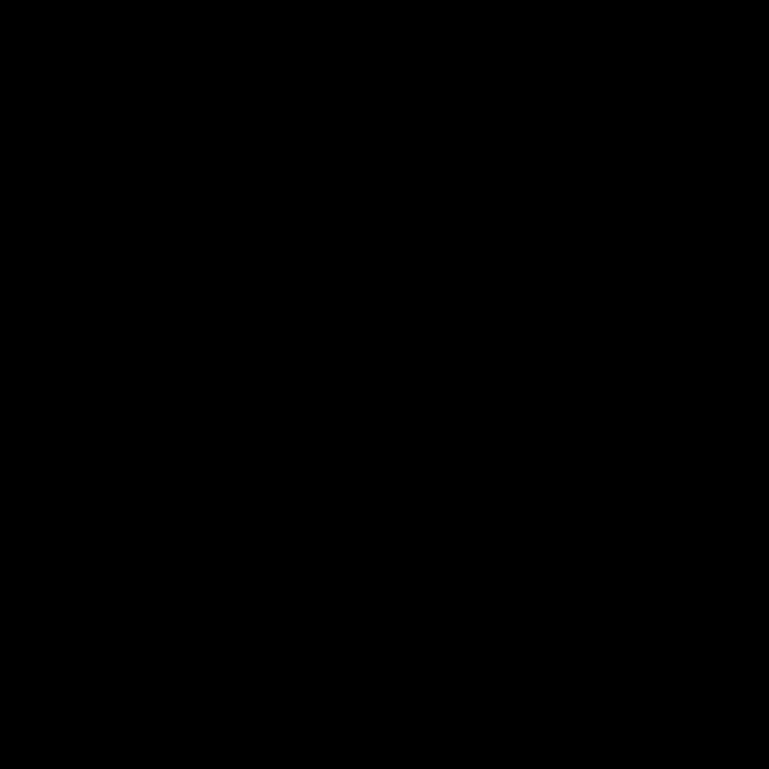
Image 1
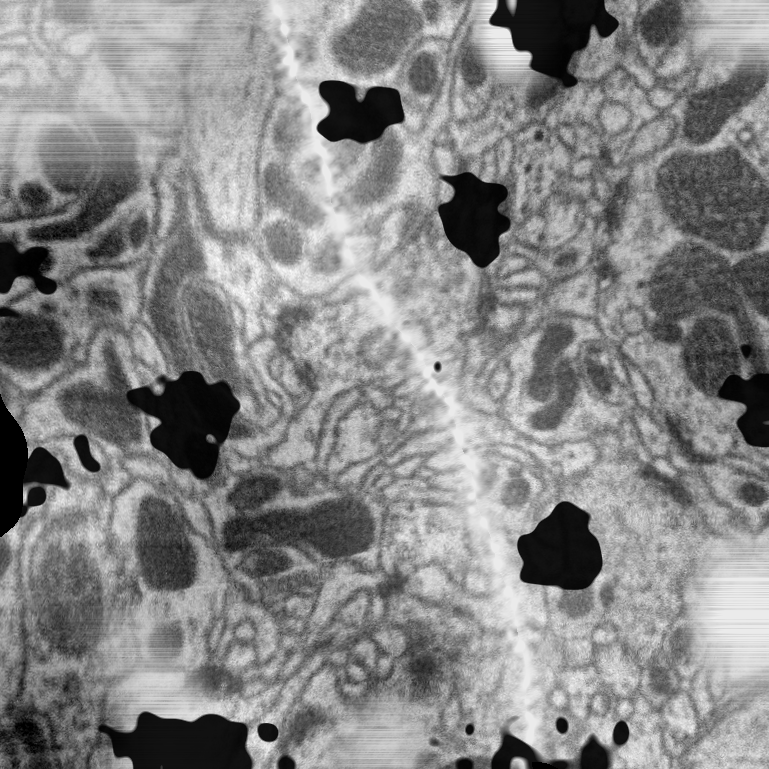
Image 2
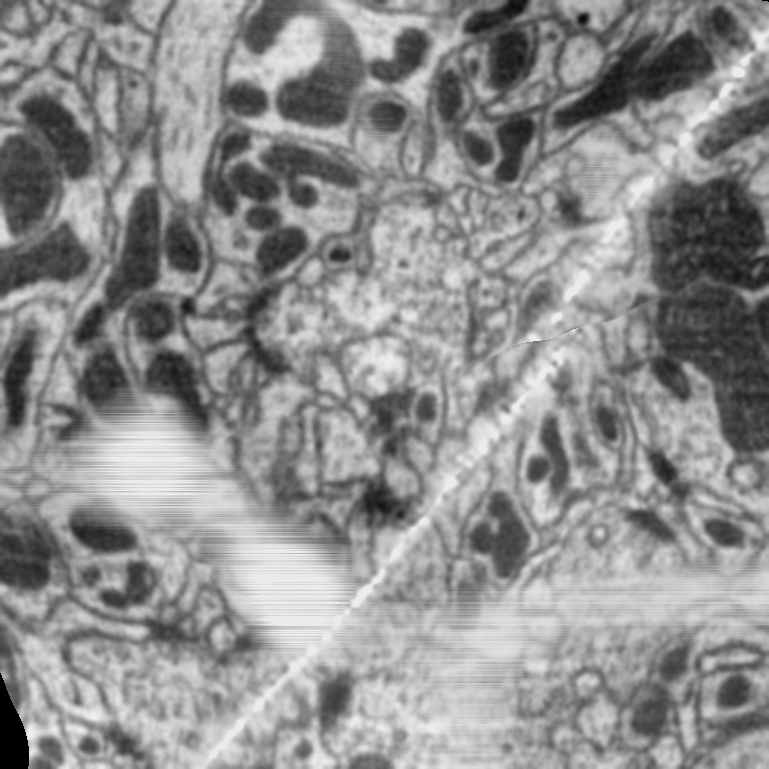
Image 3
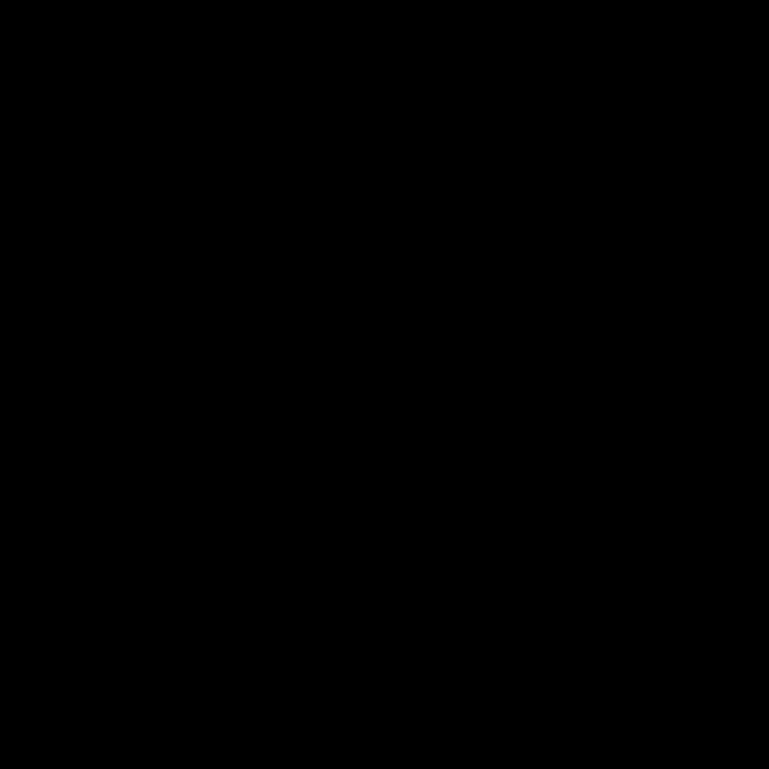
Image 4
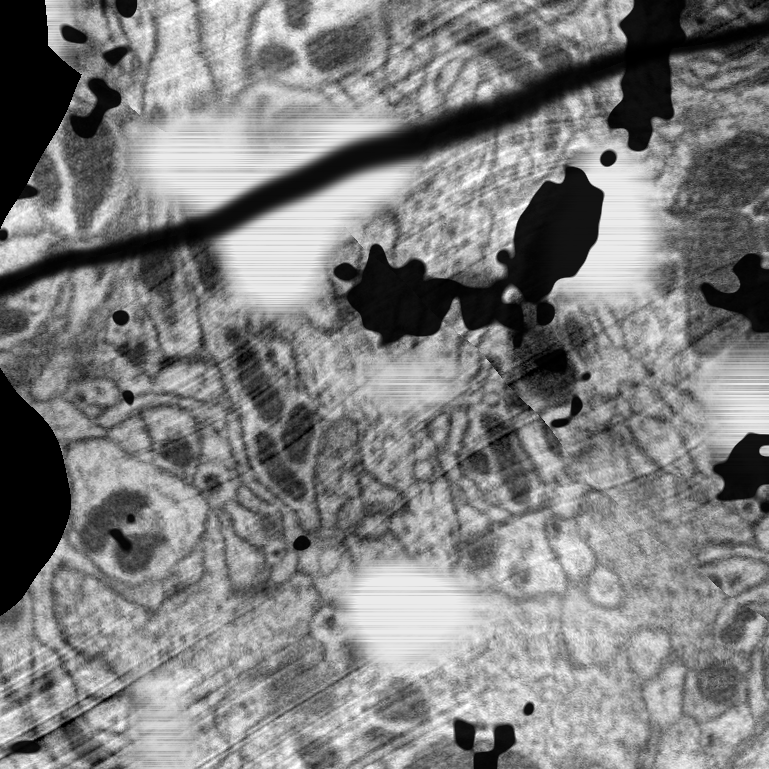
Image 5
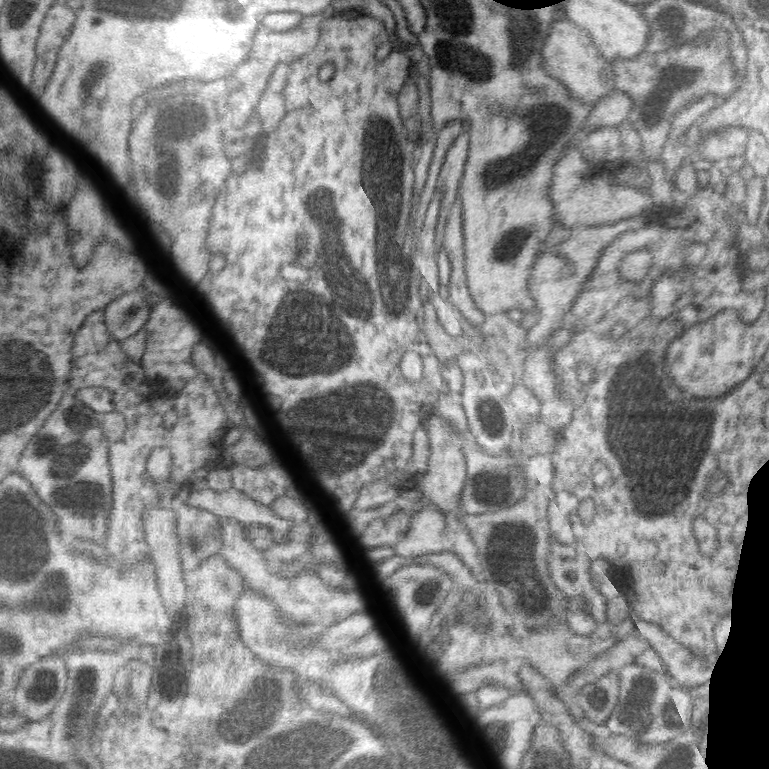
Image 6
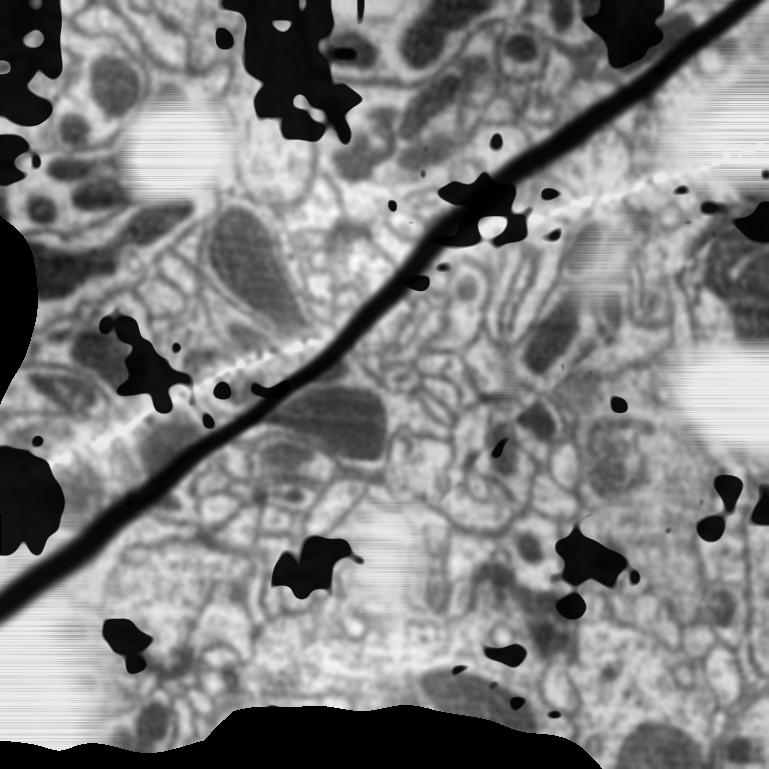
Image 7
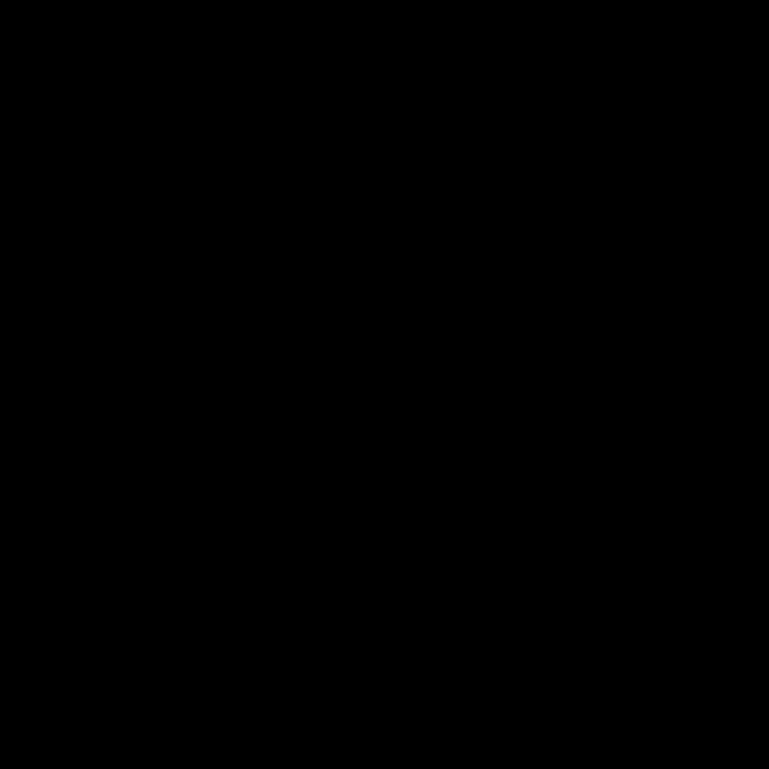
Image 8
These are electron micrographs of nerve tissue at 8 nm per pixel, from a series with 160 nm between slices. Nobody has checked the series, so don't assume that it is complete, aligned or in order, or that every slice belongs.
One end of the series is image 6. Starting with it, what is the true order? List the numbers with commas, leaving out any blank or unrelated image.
6, 5, 3, 2, 7

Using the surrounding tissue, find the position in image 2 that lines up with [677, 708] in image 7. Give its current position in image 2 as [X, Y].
[637, 753]

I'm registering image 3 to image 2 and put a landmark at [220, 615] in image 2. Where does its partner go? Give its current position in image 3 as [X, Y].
[181, 592]

